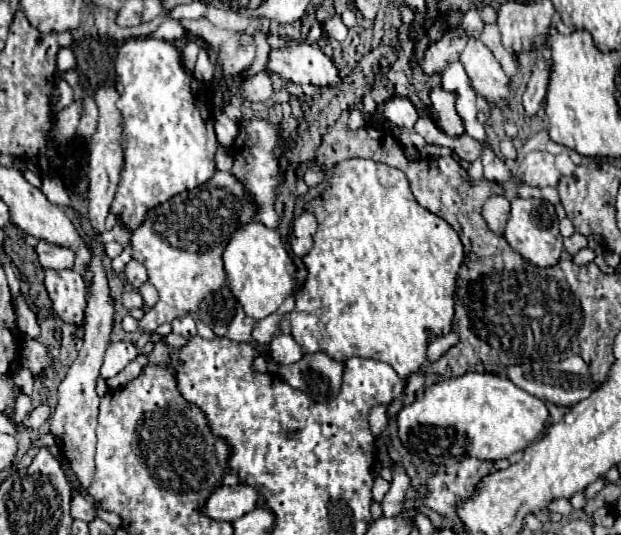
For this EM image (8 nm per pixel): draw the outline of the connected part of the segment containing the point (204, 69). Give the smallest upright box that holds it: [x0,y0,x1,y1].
[193,48,213,82]

